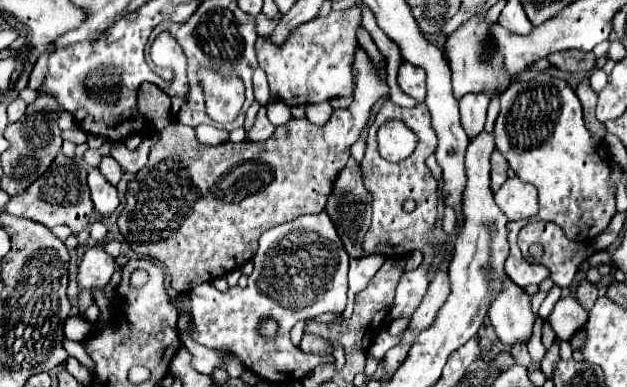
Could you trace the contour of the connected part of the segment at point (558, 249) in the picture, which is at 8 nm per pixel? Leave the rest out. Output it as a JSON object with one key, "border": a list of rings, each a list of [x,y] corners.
{"border":[[[528,223],[518,235],[518,245],[524,259],[536,263],[529,255],[530,245],[540,243],[544,247],[544,257],[538,261],[550,271],[550,279],[558,287],[568,287],[574,281],[578,265],[594,251],[590,245],[568,241],[562,229],[554,223]]]}

